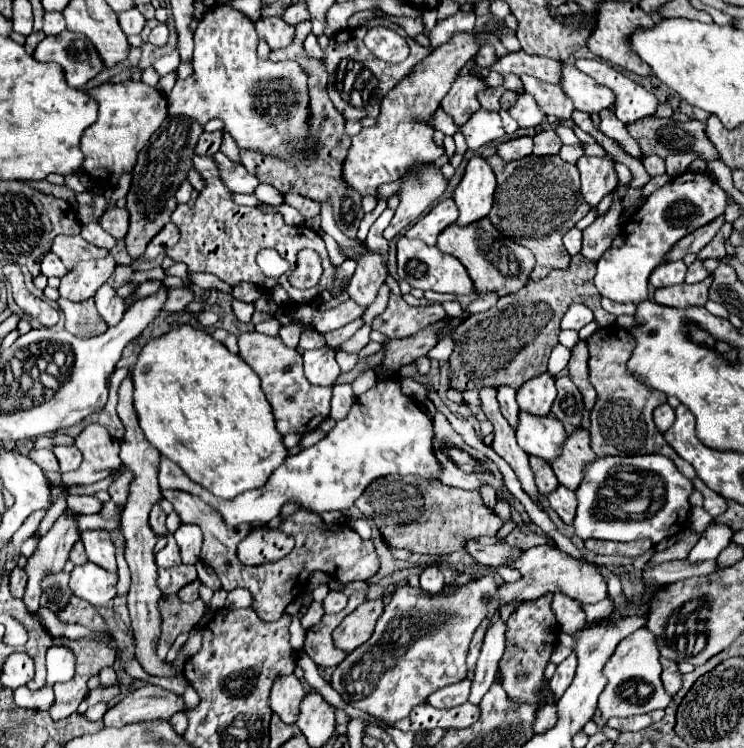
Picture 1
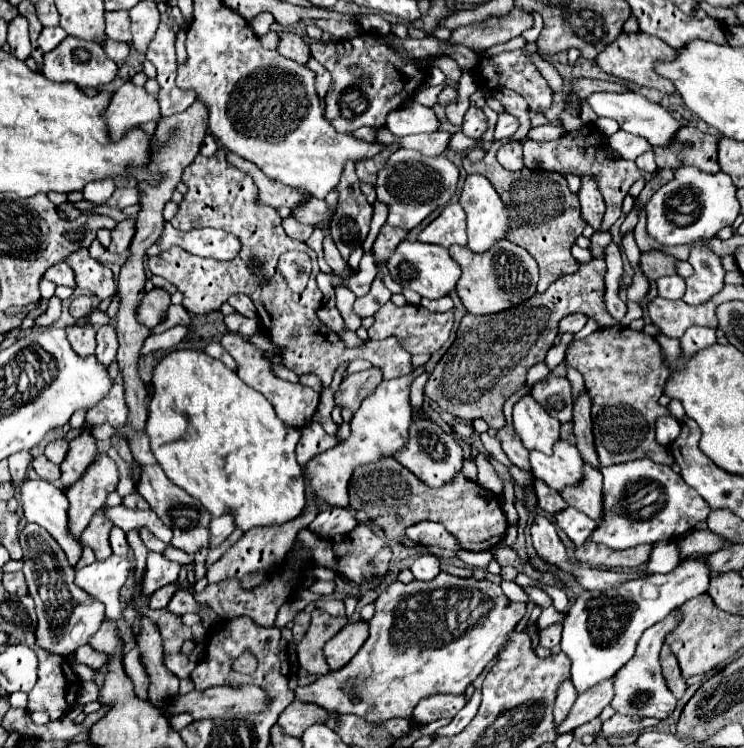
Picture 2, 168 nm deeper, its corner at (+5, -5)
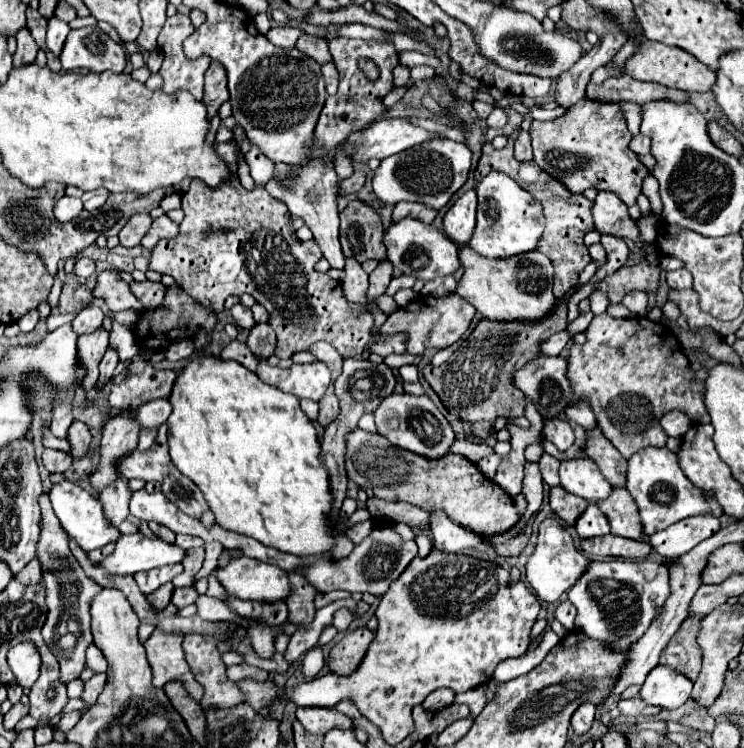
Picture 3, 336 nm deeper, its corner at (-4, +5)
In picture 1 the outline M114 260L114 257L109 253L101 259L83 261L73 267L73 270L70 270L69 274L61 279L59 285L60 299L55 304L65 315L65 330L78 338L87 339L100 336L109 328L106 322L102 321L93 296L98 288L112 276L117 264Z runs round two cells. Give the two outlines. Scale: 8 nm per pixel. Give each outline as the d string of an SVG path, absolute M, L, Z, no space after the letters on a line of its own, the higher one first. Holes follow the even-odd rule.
M109 253L104 258L83 261L73 267L59 285L60 297L72 302L84 302L93 298L98 288L112 276L117 262Z
M60 297L55 304L65 315L65 330L78 338L100 336L109 328L106 322L102 321L93 298L84 302L72 302Z

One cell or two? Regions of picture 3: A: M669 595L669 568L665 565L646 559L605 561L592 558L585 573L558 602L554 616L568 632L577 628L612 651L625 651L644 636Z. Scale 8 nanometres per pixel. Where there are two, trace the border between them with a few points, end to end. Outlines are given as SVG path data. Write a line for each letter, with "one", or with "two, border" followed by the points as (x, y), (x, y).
A: two, border (564, 598), (568, 599), (576, 609), (575, 627)

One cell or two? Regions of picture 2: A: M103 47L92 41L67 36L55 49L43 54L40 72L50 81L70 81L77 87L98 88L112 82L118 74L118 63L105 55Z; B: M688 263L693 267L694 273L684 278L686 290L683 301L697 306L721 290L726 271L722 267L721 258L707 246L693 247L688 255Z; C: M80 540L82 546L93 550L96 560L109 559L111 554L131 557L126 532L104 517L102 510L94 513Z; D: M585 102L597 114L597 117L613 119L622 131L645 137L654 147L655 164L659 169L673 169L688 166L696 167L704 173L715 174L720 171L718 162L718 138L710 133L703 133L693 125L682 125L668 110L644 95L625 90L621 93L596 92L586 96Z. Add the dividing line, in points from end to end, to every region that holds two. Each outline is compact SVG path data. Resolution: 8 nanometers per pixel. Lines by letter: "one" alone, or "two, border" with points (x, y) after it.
A: one
B: one
C: two, border (114, 526), (109, 531), (109, 546), (112, 553)
D: two, border (682, 126), (676, 131), (670, 141), (657, 145), (654, 148)

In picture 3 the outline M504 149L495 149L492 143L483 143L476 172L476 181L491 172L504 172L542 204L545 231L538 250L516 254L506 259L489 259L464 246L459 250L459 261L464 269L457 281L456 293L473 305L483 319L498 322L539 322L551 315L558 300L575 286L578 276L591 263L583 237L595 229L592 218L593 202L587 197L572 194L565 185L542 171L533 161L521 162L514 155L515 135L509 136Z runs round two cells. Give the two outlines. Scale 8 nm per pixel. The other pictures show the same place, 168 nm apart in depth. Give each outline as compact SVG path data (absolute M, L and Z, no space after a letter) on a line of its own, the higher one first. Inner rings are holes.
M515 135L509 136L507 142L506 147L500 150L495 149L492 143L483 143L482 155L474 173L475 179L480 181L491 172L504 172L522 189L540 201L545 218L545 231L539 241L538 251L552 262L553 294L556 300L561 300L566 291L575 286L582 270L591 263L588 248L583 243L583 237L595 229L591 212L593 202L588 200L584 194L572 194L560 180L556 181L548 173L542 171L534 160L530 162L516 160L514 155Z
M464 246L459 250L464 269L456 293L473 305L483 319L498 322L539 322L551 315L558 300L553 294L553 265L540 251L516 254L506 259L489 259Z

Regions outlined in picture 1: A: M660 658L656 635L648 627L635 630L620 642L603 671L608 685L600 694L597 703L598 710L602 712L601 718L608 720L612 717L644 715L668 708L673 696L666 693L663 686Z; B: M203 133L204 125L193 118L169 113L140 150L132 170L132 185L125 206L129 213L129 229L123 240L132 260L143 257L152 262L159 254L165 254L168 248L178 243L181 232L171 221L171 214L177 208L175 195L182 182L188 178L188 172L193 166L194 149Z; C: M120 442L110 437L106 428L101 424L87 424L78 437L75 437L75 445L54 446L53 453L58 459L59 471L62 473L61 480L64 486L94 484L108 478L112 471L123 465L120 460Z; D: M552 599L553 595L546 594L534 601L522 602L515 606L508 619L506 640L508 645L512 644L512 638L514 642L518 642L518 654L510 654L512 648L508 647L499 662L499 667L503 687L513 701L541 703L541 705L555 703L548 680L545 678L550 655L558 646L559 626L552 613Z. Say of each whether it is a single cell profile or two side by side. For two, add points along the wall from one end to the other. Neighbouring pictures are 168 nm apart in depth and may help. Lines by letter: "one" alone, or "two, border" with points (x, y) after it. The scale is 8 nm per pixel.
A: one
B: two, border (170, 220), (148, 242), (142, 254), (143, 256)
C: two, border (76, 445), (82, 456), (81, 462), (73, 469), (62, 473)
D: one

